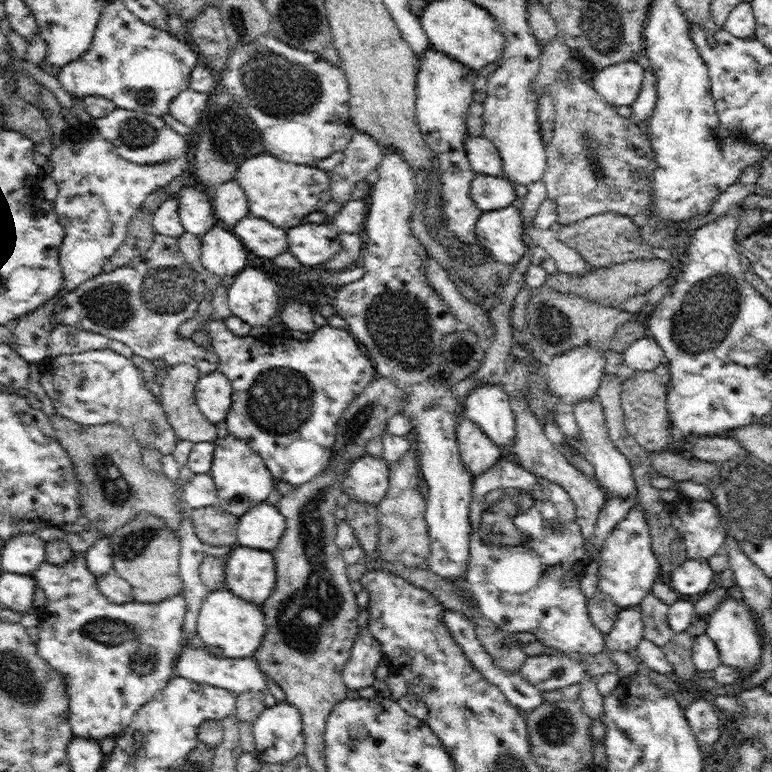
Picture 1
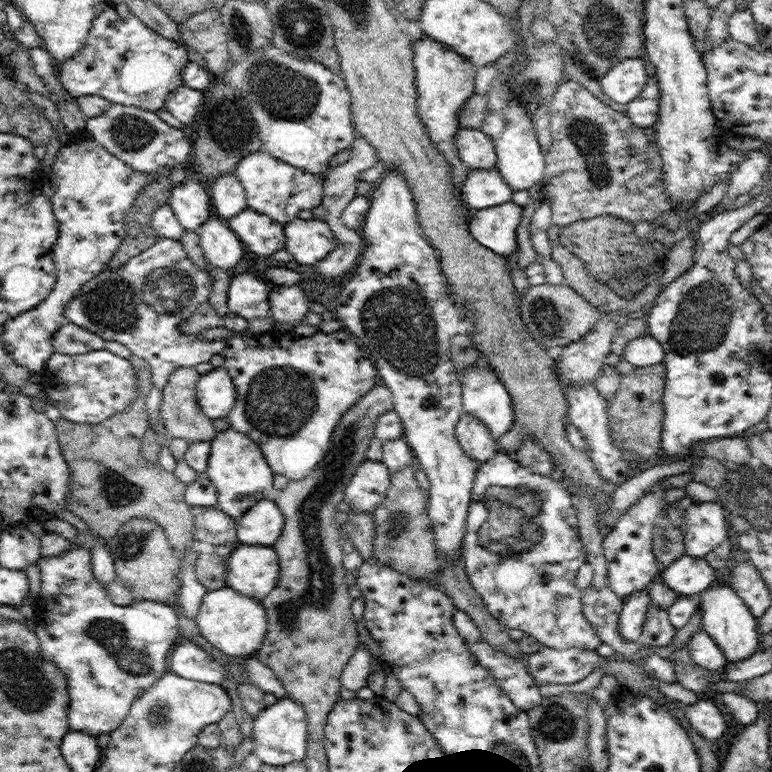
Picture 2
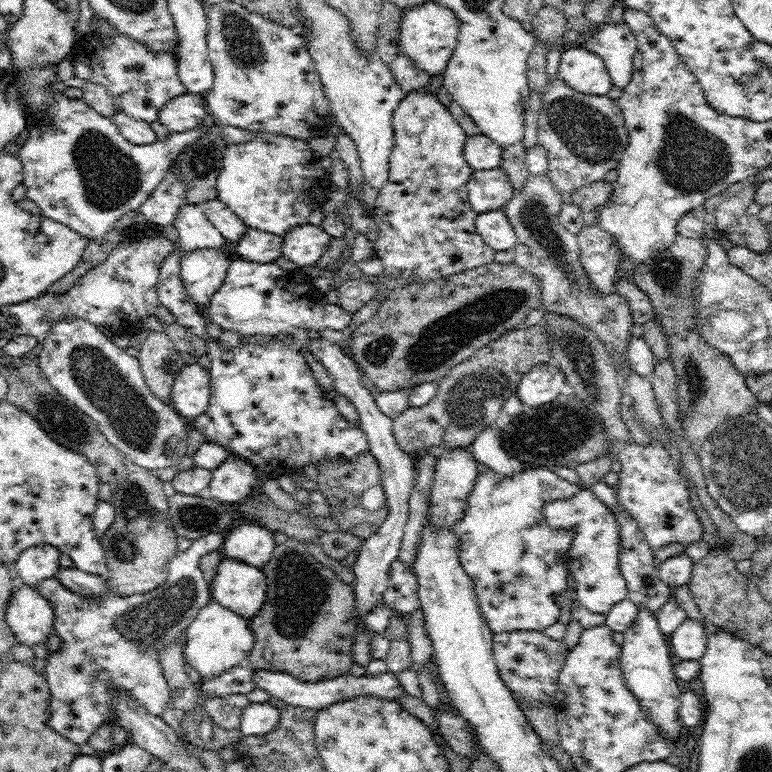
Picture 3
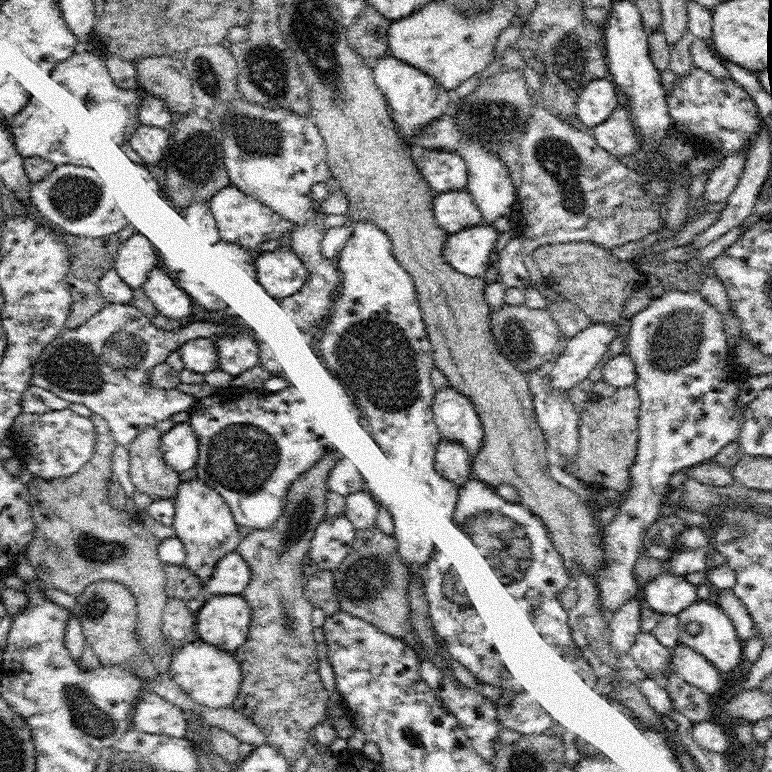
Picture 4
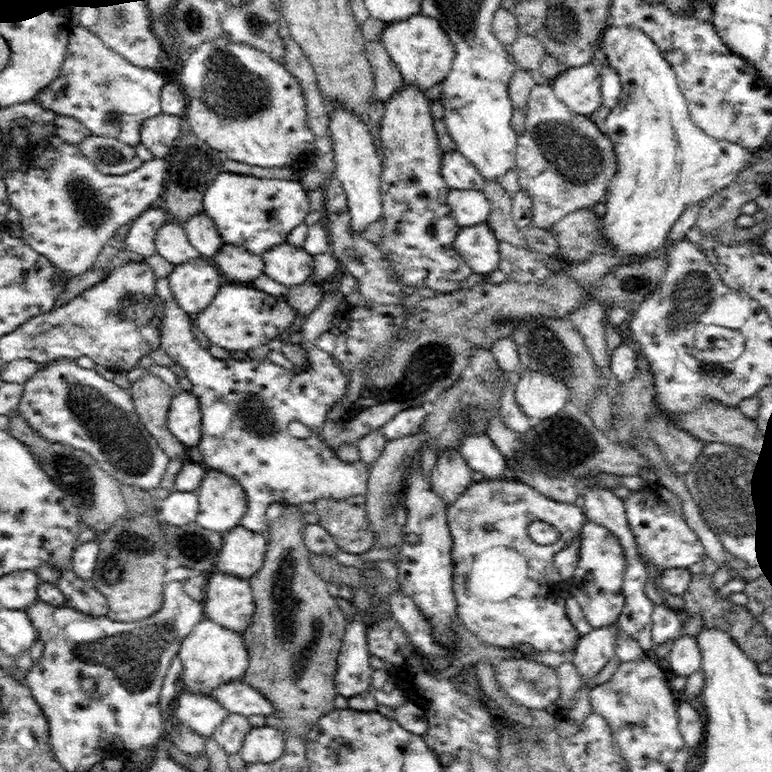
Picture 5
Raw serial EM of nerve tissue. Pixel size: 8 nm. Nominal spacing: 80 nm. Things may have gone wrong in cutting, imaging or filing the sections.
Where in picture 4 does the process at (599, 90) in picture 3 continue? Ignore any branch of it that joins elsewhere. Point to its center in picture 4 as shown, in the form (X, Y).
(596, 102)

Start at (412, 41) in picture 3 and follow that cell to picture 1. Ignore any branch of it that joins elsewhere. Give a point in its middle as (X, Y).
(458, 28)

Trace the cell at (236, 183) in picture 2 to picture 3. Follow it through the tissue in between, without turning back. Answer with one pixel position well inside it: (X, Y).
(233, 228)

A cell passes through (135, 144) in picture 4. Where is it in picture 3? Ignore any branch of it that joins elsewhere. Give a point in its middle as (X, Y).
(186, 112)

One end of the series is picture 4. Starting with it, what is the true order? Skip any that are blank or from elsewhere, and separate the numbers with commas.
4, 2, 1, 5, 3

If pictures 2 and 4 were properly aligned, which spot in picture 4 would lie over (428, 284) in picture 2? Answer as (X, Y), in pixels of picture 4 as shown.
(404, 315)

